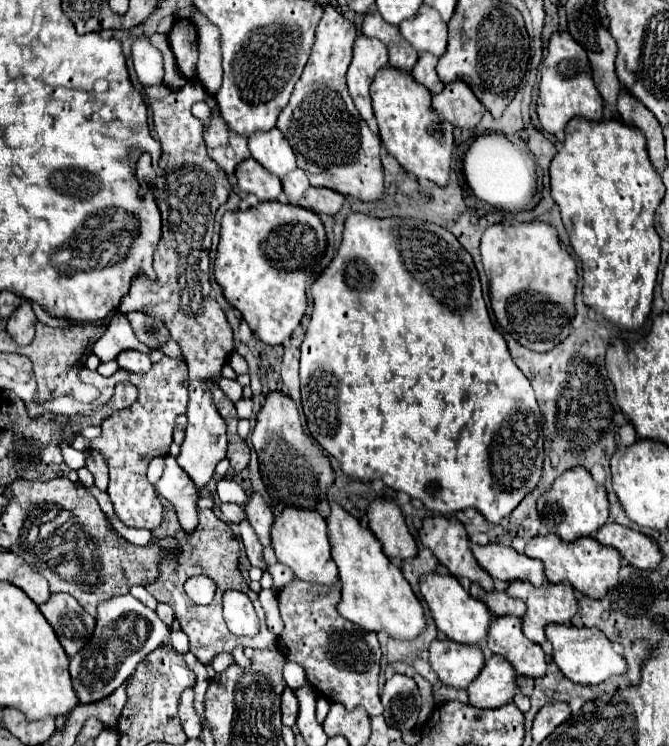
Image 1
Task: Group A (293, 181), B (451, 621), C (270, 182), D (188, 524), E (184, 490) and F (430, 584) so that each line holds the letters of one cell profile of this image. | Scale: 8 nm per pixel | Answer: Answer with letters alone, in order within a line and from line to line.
A
B F
C
D E

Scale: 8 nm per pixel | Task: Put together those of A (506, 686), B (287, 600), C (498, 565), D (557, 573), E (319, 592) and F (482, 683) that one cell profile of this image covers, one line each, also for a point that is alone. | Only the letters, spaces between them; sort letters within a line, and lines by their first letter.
A F
B E
C
D

